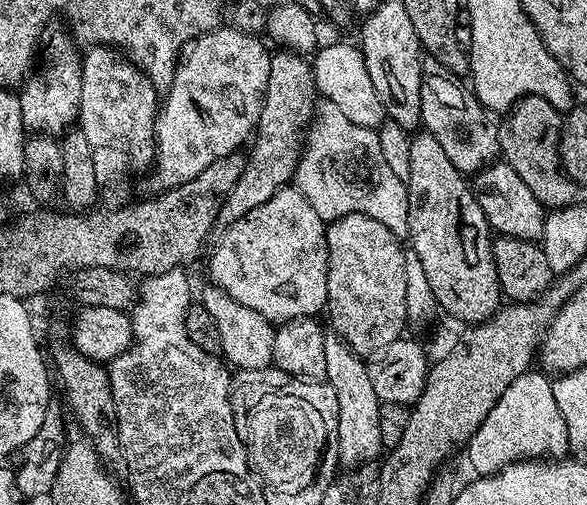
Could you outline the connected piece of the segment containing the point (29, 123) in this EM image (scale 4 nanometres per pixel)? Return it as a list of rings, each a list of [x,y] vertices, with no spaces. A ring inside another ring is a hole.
[[[70,32],[51,33],[41,49],[41,64],[18,90],[23,126],[35,135],[60,135],[79,119],[81,49]]]

